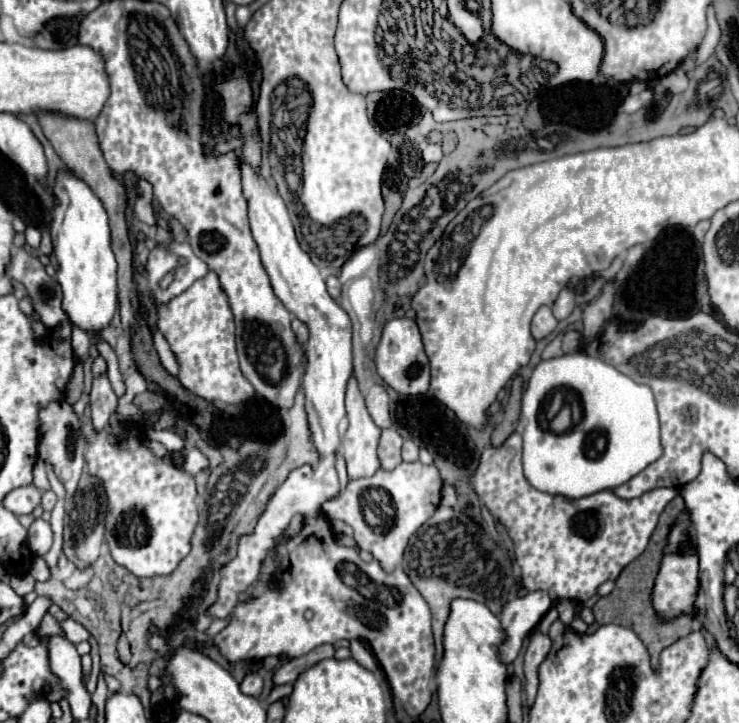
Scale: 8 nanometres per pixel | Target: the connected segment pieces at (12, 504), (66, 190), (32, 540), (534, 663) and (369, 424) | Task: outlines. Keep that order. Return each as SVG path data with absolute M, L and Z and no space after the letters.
M33 485L17 487L15 491L7 493L7 497L3 499L3 507L7 507L15 515L31 513L39 503L41 503L41 491Z
M61 171L53 185L57 205L53 209L51 265L63 289L63 311L73 325L99 335L109 327L117 309L117 263L111 251L109 219L103 203L91 187L71 171Z
M35 519L29 527L29 535L27 535L27 545L31 547L33 555L45 555L51 549L51 541L53 541L53 533L51 533L51 525L43 519Z
M535 629L531 633L531 641L529 641L529 647L525 651L525 693L527 693L527 705L531 707L533 705L533 699L535 699L535 693L537 693L537 685L539 685L539 679L537 679L537 669L541 665L541 661L547 657L551 649L551 639L549 635L541 633L539 629Z
M353 375L347 383L345 407L347 407L349 427L341 441L341 455L347 461L349 479L371 477L379 469L377 443L381 429L373 423L371 415L367 413L363 393L359 391L359 385Z

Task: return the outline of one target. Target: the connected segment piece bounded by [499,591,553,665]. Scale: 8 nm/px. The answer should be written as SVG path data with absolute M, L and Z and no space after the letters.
M531 591L525 597L517 597L509 601L501 611L501 625L507 633L507 641L501 645L501 659L509 665L519 649L527 633L535 629L535 625L545 617L545 613L551 609L551 599L545 591Z

